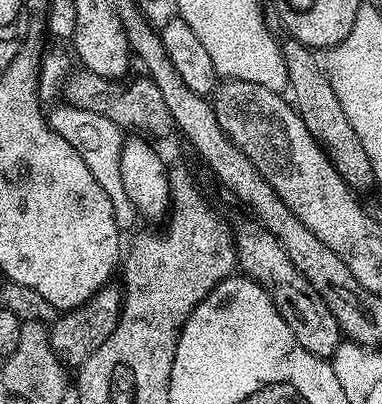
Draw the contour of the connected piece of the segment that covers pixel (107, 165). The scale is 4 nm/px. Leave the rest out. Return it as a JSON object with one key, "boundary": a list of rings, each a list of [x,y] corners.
{"boundary":[[[68,105],[60,106],[53,112],[51,110],[48,112],[47,118],[51,129],[55,129],[55,133],[59,133],[59,137],[63,137],[63,141],[67,141],[67,145],[71,145],[75,149],[75,153],[79,153],[79,157],[83,157],[83,165],[87,165],[87,169],[91,169],[91,177],[95,177],[95,181],[99,181],[103,193],[107,193],[107,197],[111,197],[117,228],[122,233],[132,232],[138,226],[136,223],[139,223],[139,213],[133,202],[127,197],[127,189],[123,189],[123,173],[119,173],[123,142],[121,128],[115,126],[111,121],[107,121],[107,117],[99,117],[99,113],[87,113],[87,109]]]}

